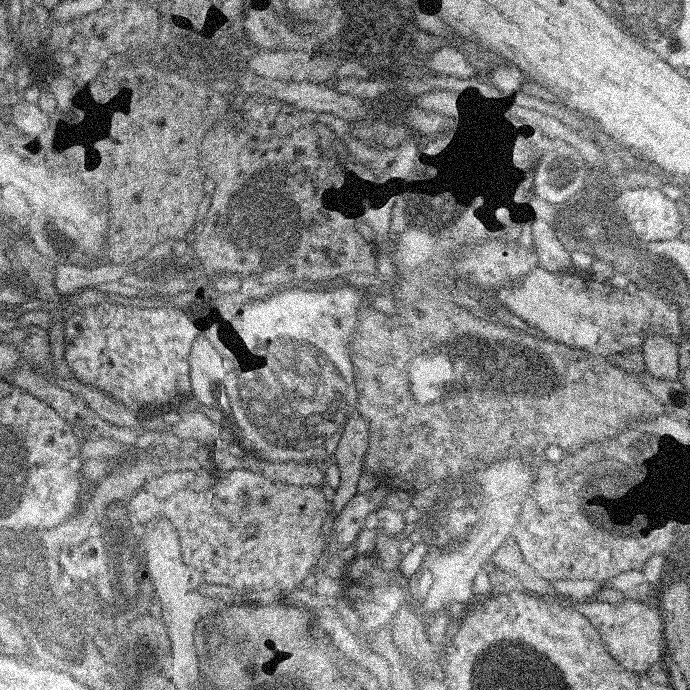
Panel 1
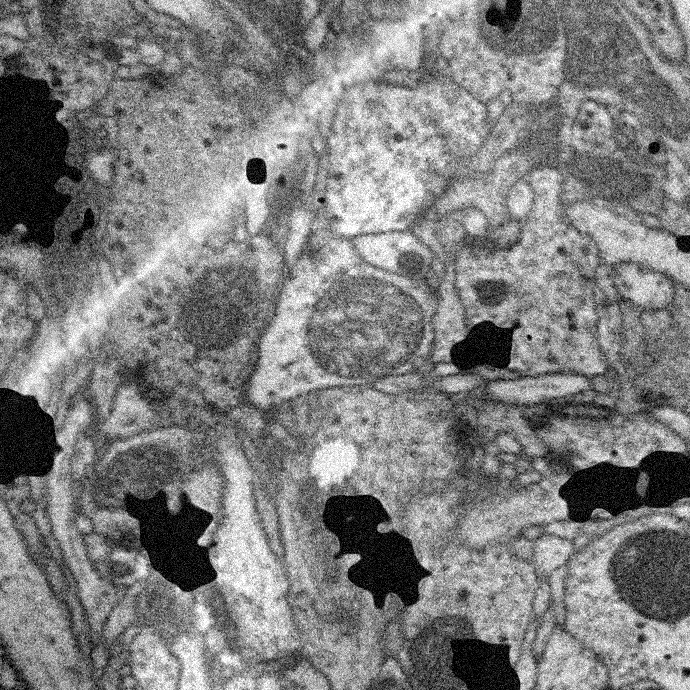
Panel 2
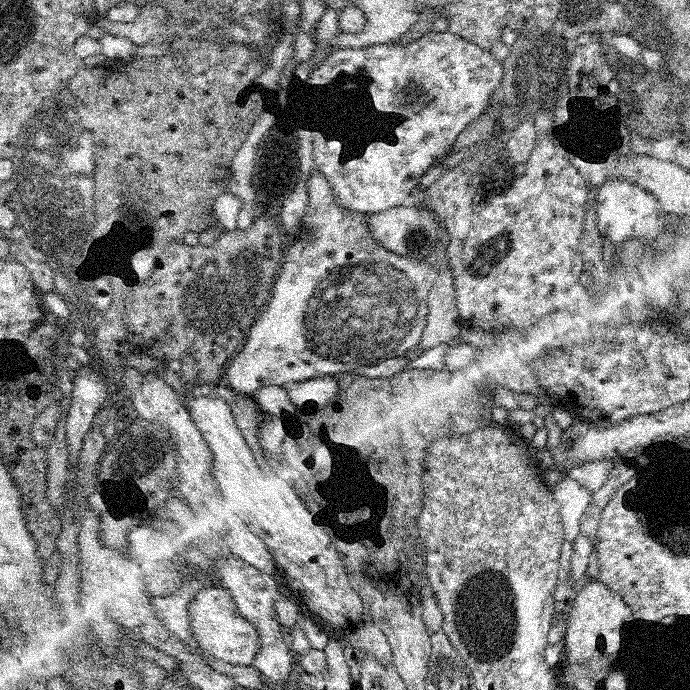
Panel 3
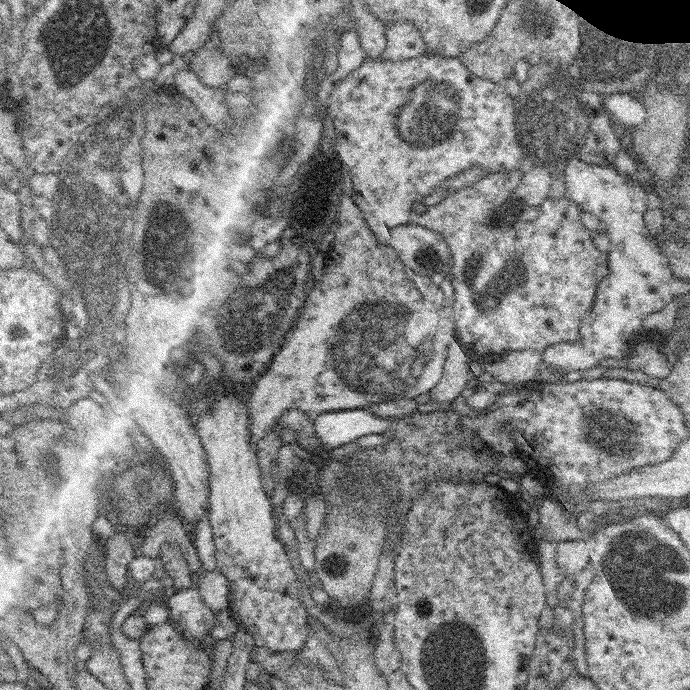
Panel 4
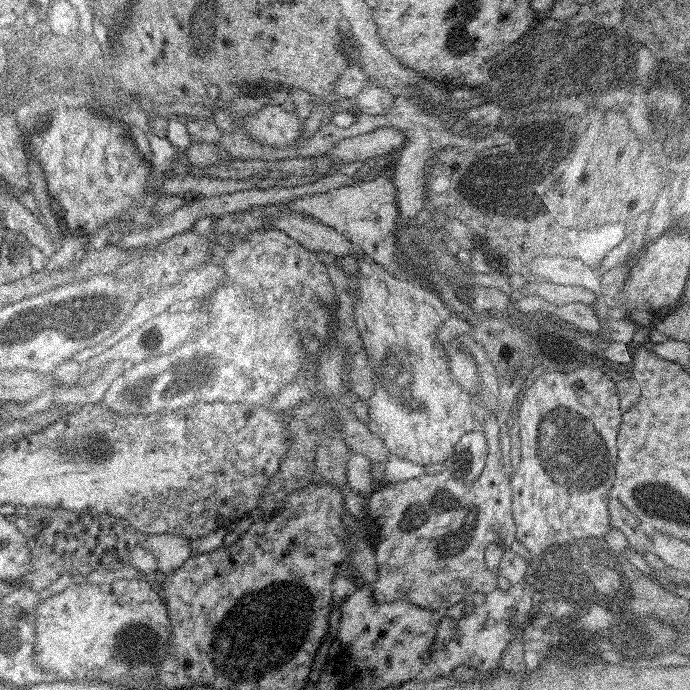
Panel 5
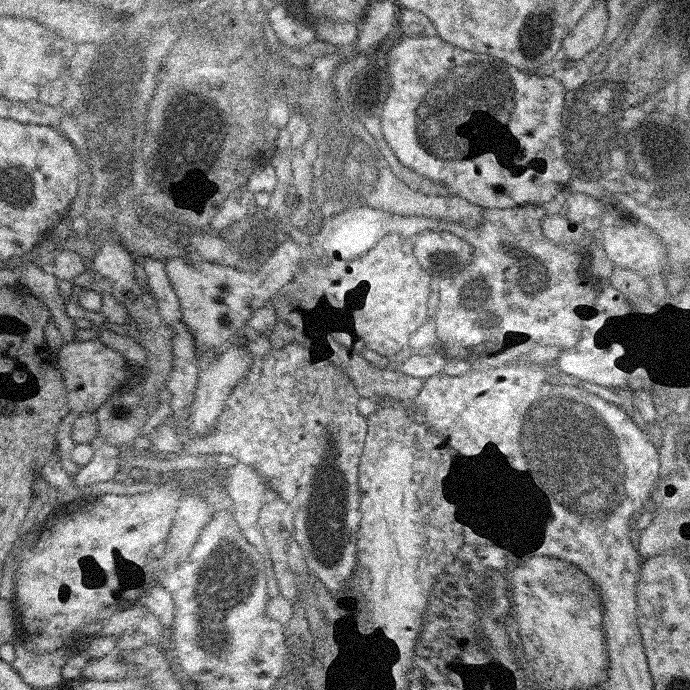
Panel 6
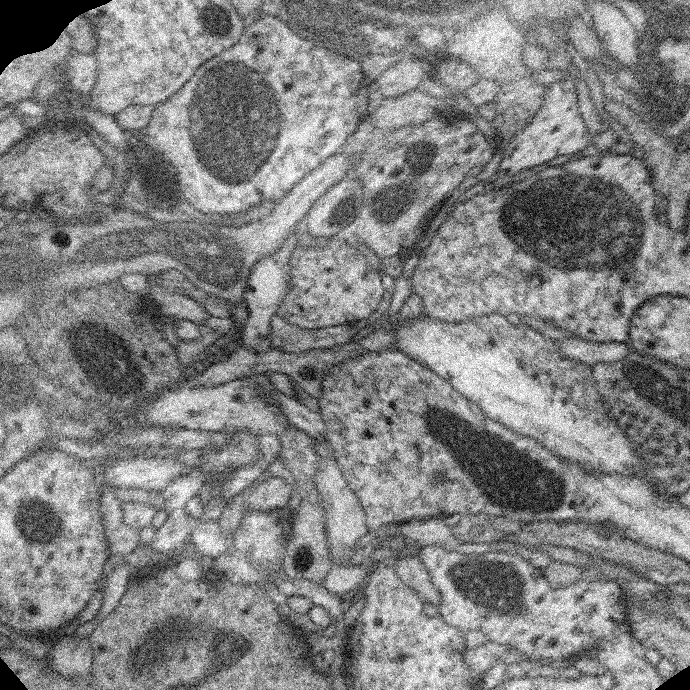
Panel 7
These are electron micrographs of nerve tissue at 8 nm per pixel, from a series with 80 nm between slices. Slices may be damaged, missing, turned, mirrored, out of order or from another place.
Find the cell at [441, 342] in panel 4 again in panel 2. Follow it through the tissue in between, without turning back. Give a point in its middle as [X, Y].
[342, 322]

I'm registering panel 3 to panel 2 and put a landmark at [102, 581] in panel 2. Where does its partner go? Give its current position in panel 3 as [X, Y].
[114, 559]

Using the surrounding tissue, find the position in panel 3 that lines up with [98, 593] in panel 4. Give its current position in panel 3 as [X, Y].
[97, 563]

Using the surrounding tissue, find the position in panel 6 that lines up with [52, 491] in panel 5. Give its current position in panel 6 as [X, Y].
[408, 637]

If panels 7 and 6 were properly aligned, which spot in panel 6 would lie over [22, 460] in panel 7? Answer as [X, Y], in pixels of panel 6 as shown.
[50, 131]

